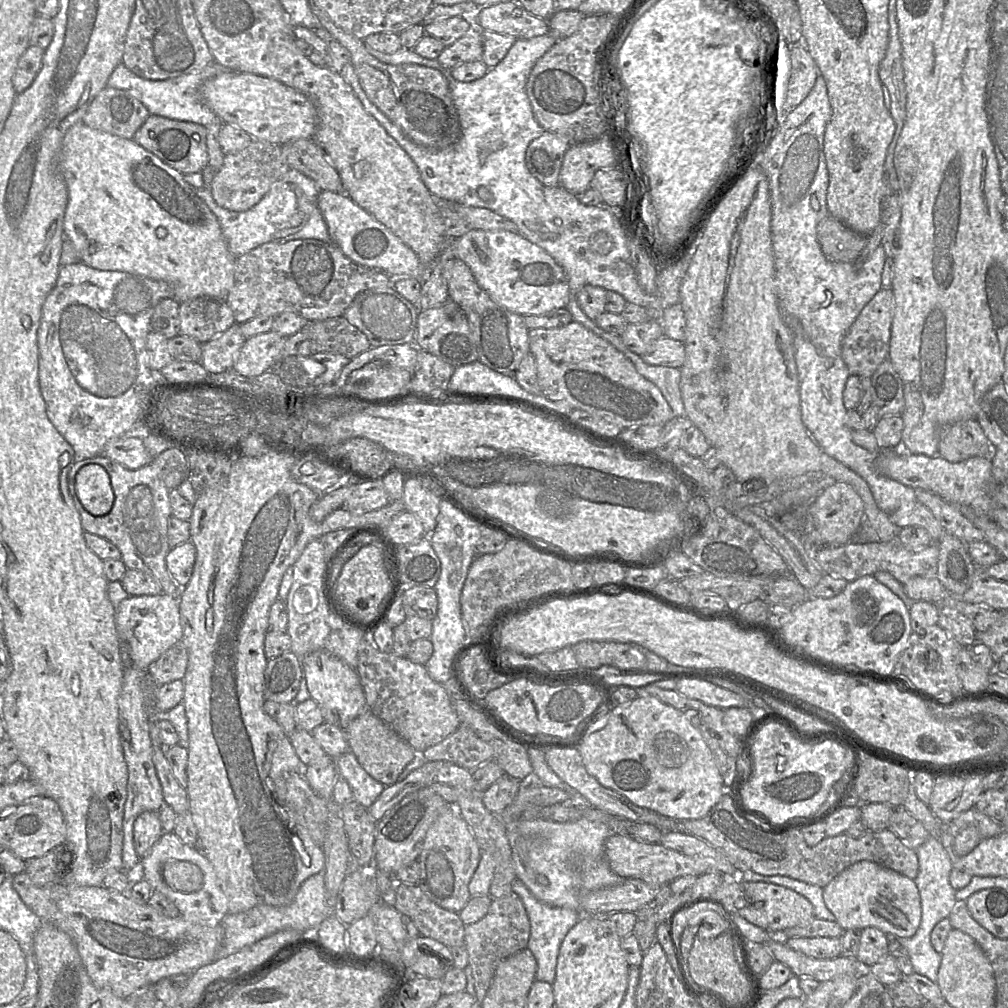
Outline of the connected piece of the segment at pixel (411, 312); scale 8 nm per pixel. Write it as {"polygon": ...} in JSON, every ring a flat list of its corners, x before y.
{"polygon":[[389,286,367,289,357,294,343,317,366,336,371,348,377,348,385,345,413,344,419,311,415,304]]}

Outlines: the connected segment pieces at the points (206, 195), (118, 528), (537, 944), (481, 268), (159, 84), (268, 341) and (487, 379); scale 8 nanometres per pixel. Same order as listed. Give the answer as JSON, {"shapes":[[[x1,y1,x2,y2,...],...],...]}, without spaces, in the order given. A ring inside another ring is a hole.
{"shapes":[[[298,170,287,171,270,186,268,192,256,205,243,212,229,211,218,206,208,186,199,188,195,192,217,218,228,249,235,258,268,242,286,243,297,239,331,241,317,203,321,190,311,178]],[[103,454,78,460,69,472,68,487,84,531,114,544,120,550,121,561,127,569,139,570,153,577,161,586,163,594,179,596,179,587,168,572,165,561,171,550,167,539,168,521,171,517,170,490,163,483,153,463,131,470],[90,464,100,465,106,470,114,492,113,506,103,516,94,516,89,513,77,495,76,477,84,466]],[[518,879,512,884,512,892,522,900,530,921,530,937,527,949,537,962,535,980,552,984,556,976,556,966,561,943,567,933,580,920,582,914,568,908,550,906,538,900]],[[472,229,453,239,452,249,455,258,470,268,477,284,505,309,528,316,566,308,570,289,564,269,546,251,519,233]],[[213,61,204,69,191,74,166,80,148,80,134,74,121,62,110,75,106,86,127,91,139,100,151,115,191,122,205,127,212,123,220,123,221,120,198,99,198,90,207,79,215,77,222,71,229,70,224,70]],[[270,331,246,339,232,369,246,377,259,376,282,360,286,337]],[[479,361,455,367,448,388,508,394,547,407,559,414,561,412,569,414,574,409,566,400,552,401,542,395,527,392,518,384,515,376,499,373]]]}

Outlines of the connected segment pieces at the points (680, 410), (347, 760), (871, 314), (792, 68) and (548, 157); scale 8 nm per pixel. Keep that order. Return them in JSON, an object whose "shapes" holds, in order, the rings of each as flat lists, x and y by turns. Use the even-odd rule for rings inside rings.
{"shapes":[[[616,346,614,347,620,352,622,352,633,363,635,369,637,370,639,374,641,374,643,377,645,377,646,379,654,383,660,389,664,398,666,399,669,406,671,407,671,410,675,414,675,416,678,416,678,417,686,416,686,411,685,411,685,407,684,407,684,403,683,403,683,399,681,395,681,390,680,390,681,370,679,368,650,365,643,361,641,355,633,353,630,350,626,350,625,352,623,352,622,350,618,349]],[[349,749,337,759,333,759,338,777,345,779,352,791,353,800,368,808,380,796,385,785,373,779,359,764]],[[881,288,862,309,842,341,842,359,851,375,870,378,874,371,888,359,891,327,895,312,894,294,891,288]],[[803,43,789,46,785,113,793,110,808,96,818,75,821,75,819,69]],[[544,131,527,147,525,163,529,172,543,185,559,186,559,173,570,145,554,133]]]}

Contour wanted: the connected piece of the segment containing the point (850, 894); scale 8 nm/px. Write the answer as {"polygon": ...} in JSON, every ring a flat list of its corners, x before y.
{"polygon":[[868,860,854,863,823,887,823,900,844,931,875,927,898,938,909,938,921,921,920,894,914,880]]}

